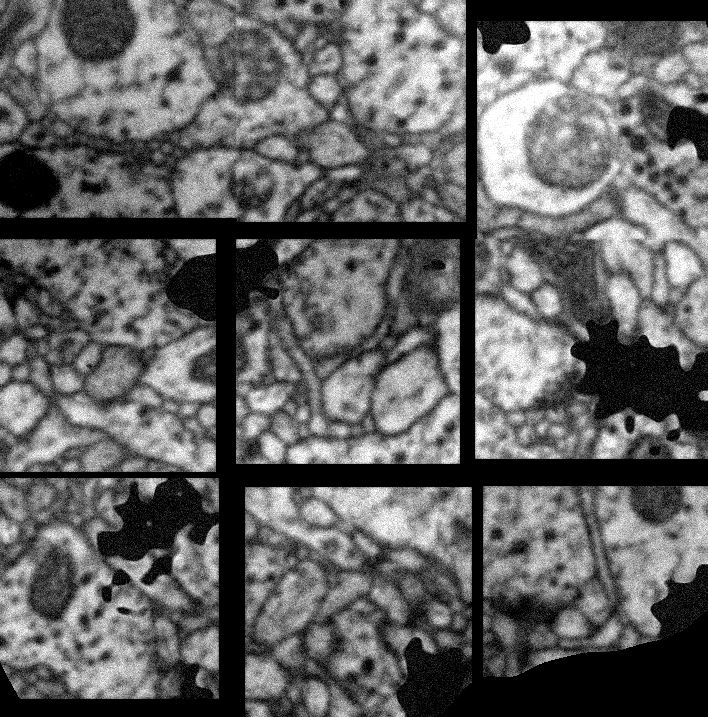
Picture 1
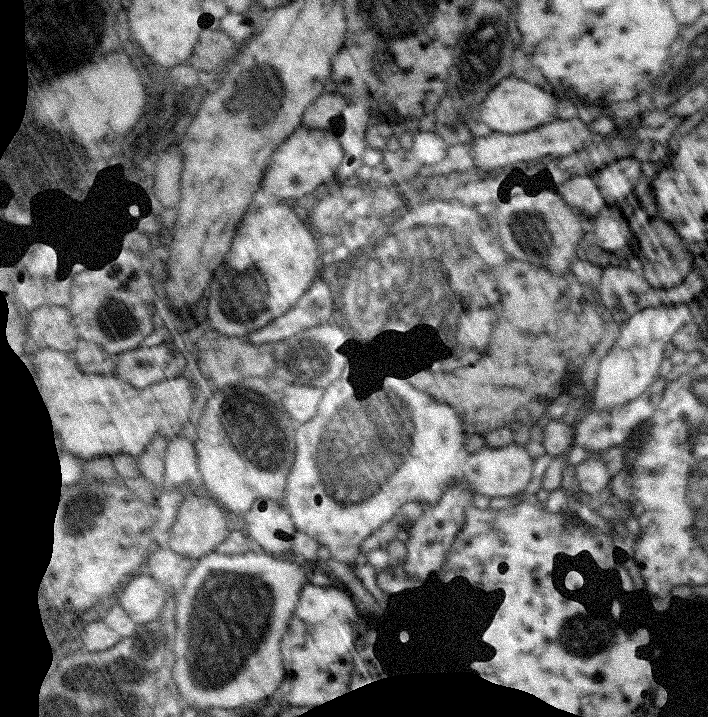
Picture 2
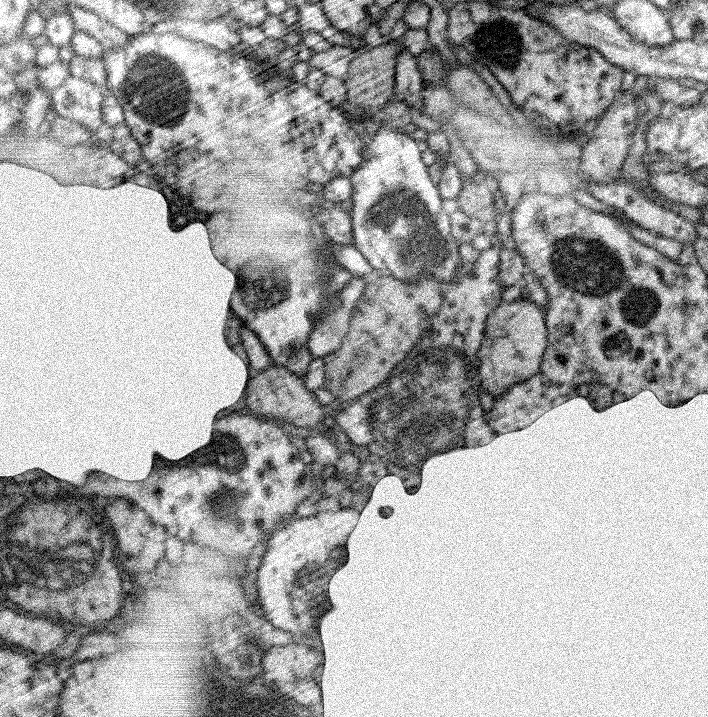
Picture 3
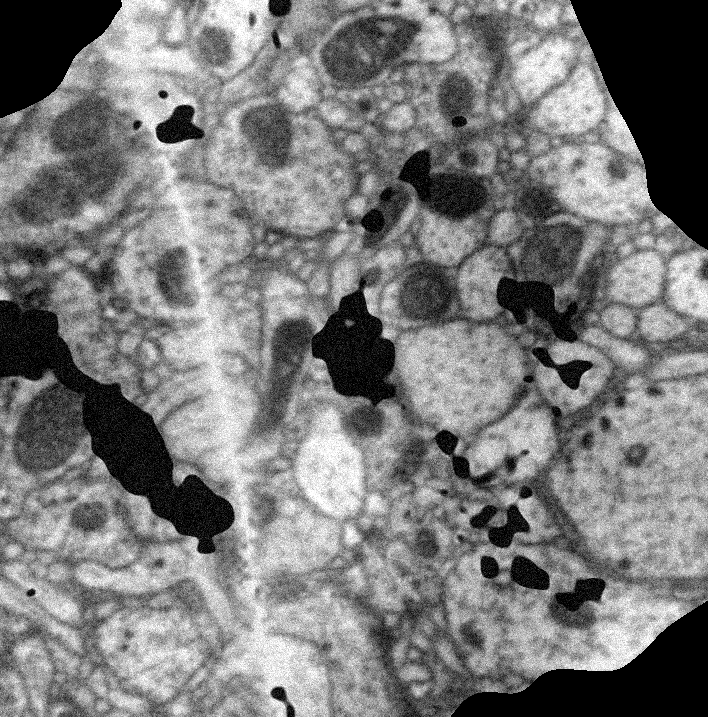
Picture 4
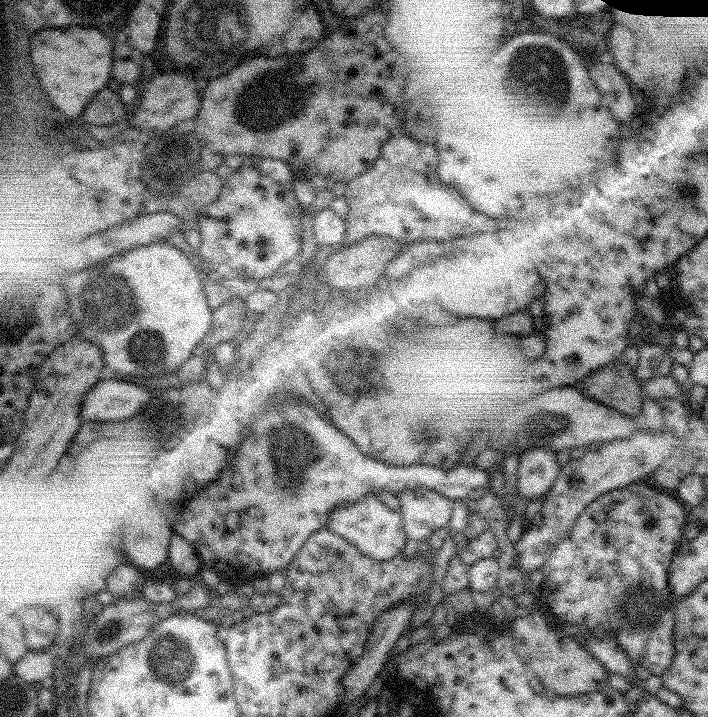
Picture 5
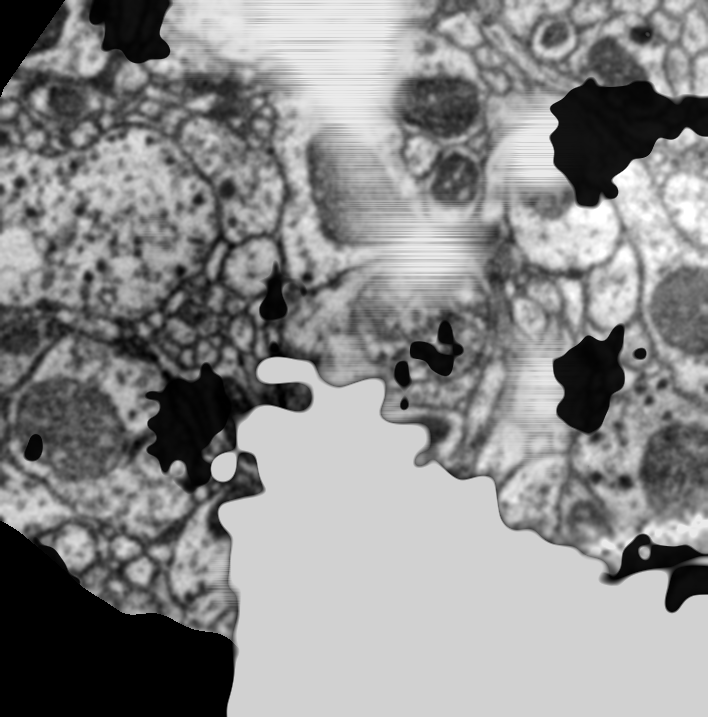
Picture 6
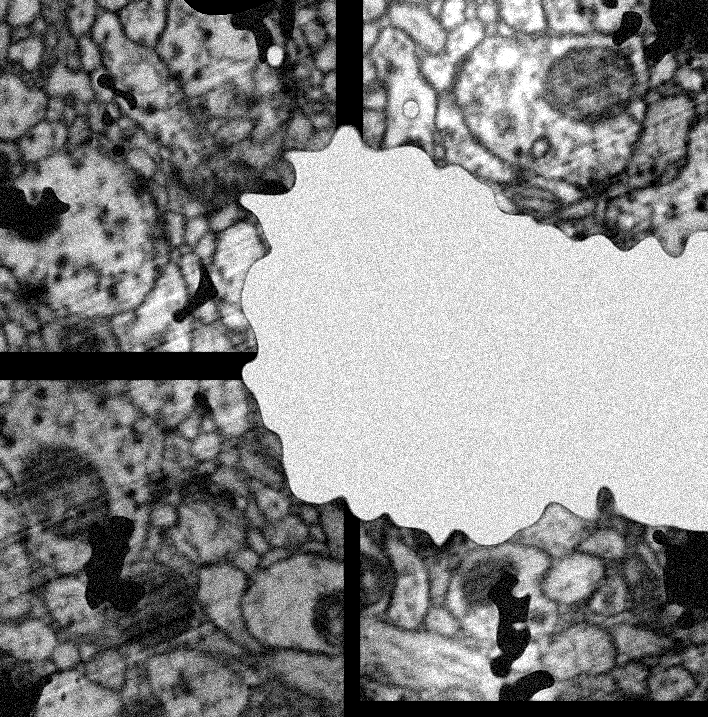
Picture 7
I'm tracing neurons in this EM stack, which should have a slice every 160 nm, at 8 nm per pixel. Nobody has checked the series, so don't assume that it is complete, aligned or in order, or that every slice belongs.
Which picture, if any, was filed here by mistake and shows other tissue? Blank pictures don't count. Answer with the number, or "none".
4

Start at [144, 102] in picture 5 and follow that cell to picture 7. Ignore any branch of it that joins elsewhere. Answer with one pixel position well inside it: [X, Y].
[70, 600]

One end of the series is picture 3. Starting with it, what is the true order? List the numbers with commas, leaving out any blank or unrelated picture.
3, 1, 5, 7, 6, 2

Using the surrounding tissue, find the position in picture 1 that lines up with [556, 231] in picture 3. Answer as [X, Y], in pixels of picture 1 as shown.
[358, 494]

